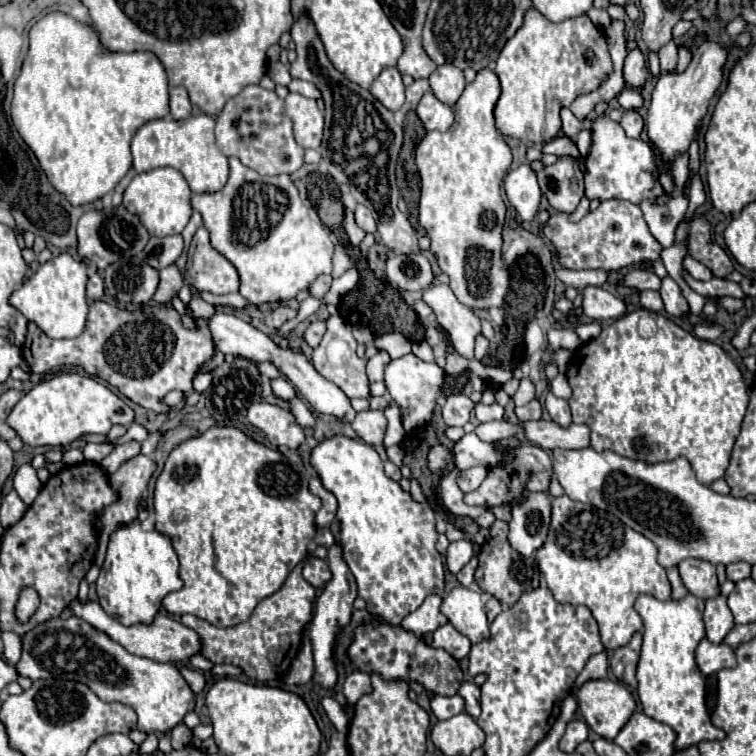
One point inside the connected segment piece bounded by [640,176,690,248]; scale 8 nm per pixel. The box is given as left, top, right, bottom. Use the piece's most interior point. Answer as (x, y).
(662, 219)

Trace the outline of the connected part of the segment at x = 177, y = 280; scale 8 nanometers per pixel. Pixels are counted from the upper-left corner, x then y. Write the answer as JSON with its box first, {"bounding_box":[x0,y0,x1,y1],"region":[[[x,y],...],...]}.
{"bounding_box":[154,264,184,304],"region":[[[172,264],[172,266],[168,266],[168,268],[164,268],[160,272],[160,284],[158,284],[158,290],[154,294],[154,300],[158,304],[166,304],[166,302],[170,302],[178,294],[178,290],[182,286],[184,286],[182,274],[180,274],[178,266]]]}

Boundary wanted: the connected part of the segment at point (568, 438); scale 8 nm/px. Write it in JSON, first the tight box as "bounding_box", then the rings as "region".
{"bounding_box":[518,420,590,450],"region":[[[534,420],[534,422],[518,422],[524,432],[524,438],[530,444],[536,444],[544,450],[554,448],[586,448],[590,444],[590,430],[580,424],[572,424],[570,428],[560,428],[550,420]]]}

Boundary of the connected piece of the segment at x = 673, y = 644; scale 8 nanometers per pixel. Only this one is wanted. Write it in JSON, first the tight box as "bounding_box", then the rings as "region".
{"bounding_box":[634,594,726,752],"region":[[[642,594],[636,600],[634,608],[644,620],[644,642],[636,674],[638,698],[642,702],[644,714],[662,724],[668,724],[676,732],[676,752],[698,746],[702,740],[726,738],[726,732],[710,722],[710,714],[706,708],[706,684],[694,660],[694,650],[704,638],[704,600],[690,594],[678,602],[660,602],[652,596]]]}

